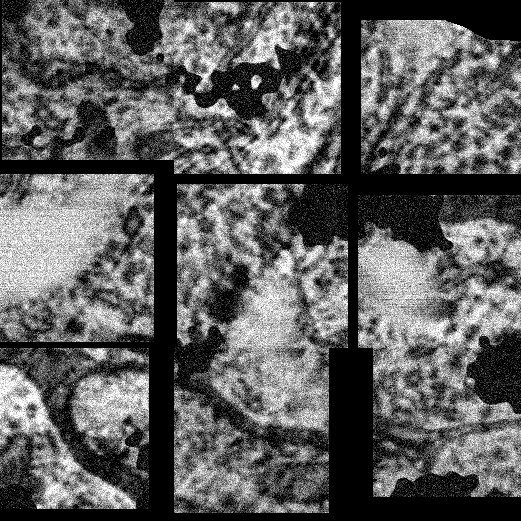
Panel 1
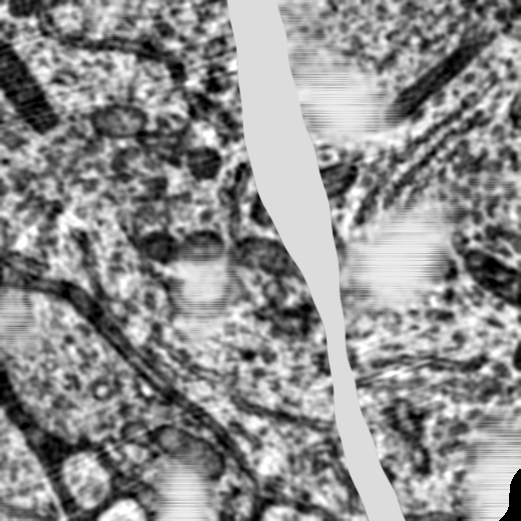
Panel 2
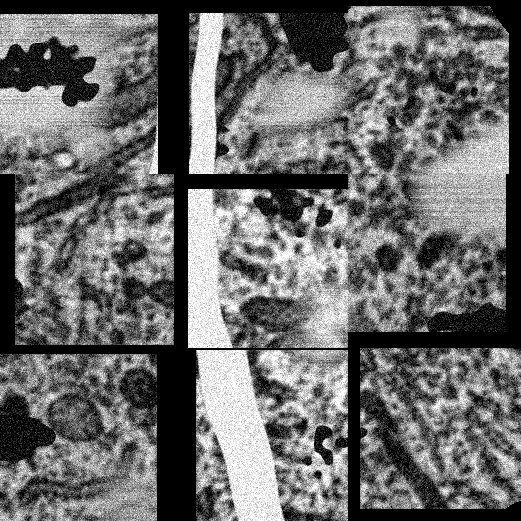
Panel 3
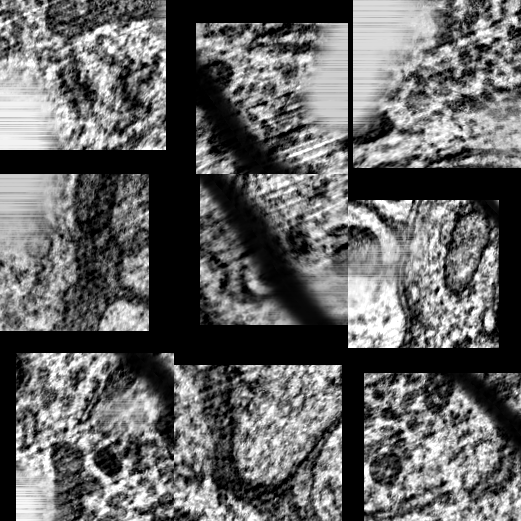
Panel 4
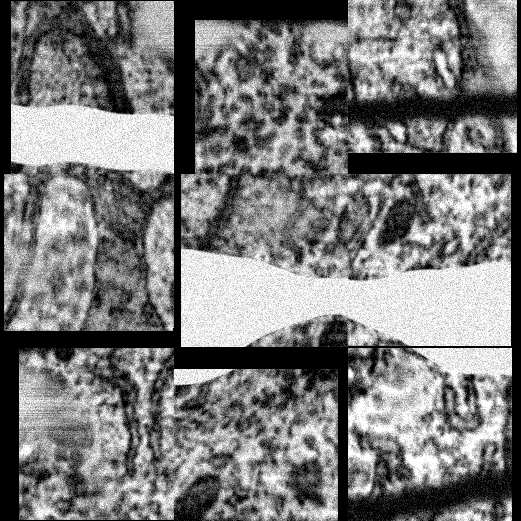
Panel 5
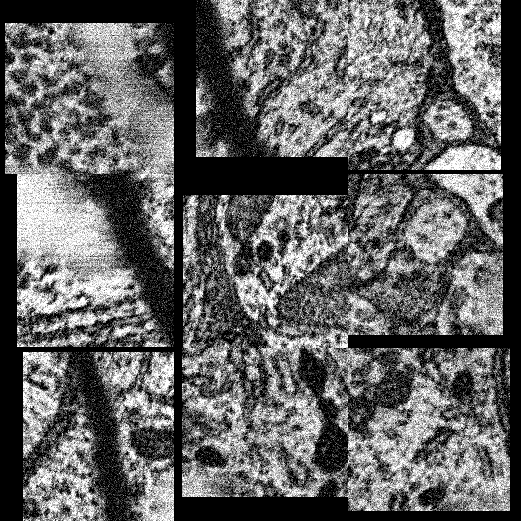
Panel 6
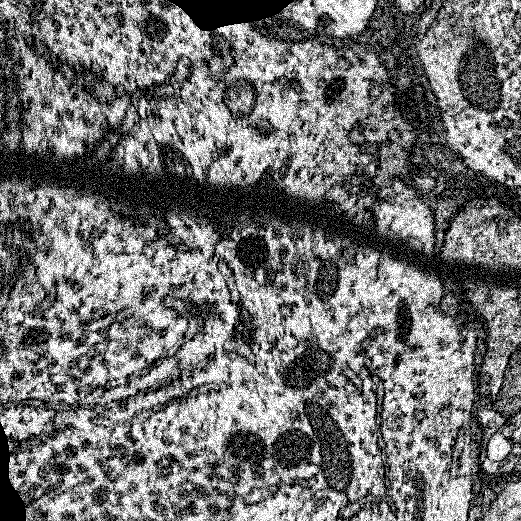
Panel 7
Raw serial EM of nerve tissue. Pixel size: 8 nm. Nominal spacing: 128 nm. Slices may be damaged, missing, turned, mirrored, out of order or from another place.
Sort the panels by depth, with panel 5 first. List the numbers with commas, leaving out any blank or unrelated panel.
5, 3, 2, 6, 1, 7, 4

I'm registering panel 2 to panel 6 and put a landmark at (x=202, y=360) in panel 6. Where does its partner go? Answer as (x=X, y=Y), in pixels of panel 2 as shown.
(x=42, y=94)

